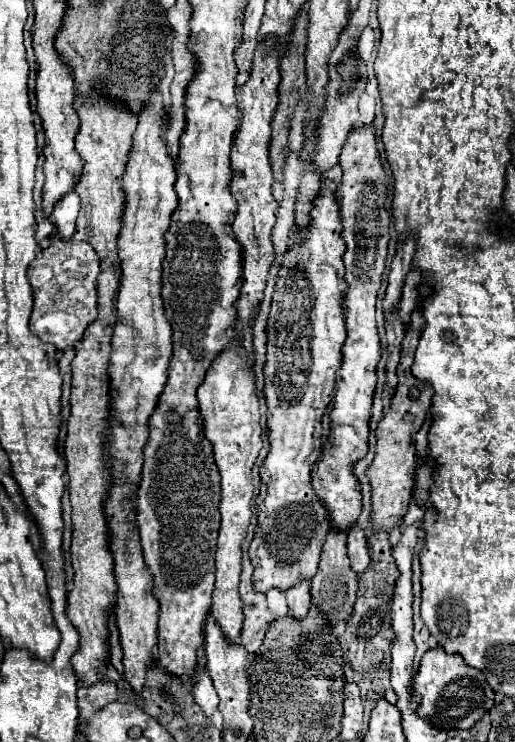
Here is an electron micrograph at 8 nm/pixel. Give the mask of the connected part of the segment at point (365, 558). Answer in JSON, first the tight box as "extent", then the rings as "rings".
{"extent":[348,524,370,576],"rings":[[[352,524],[348,528],[348,558],[352,562],[354,572],[362,576],[362,572],[370,564],[370,556],[368,556],[368,546],[366,546],[366,532],[358,524]]]}

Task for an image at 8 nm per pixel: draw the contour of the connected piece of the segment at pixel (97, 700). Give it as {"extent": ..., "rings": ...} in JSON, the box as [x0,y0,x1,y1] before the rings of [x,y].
{"extent":[86,682,118,710],"rings":[[[100,682],[98,686],[90,686],[86,692],[88,692],[86,696],[88,696],[88,700],[94,704],[94,708],[100,710],[100,708],[104,708],[106,704],[110,704],[112,700],[116,700],[116,696],[118,696],[118,686],[112,684],[112,682]]]}

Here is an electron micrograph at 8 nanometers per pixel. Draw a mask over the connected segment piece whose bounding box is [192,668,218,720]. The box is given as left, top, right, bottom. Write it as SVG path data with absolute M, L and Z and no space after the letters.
M204 668L198 670L198 682L192 686L192 694L196 698L196 704L200 704L200 708L206 712L206 716L210 720L212 712L218 708L218 696L216 696L212 680Z

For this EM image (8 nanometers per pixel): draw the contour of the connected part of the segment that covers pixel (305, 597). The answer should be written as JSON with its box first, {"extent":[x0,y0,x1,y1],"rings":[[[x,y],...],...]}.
{"extent":[286,580,310,620],"rings":[[[302,580],[302,584],[296,584],[294,588],[286,590],[286,598],[288,598],[290,614],[302,620],[310,608],[310,582]]]}

